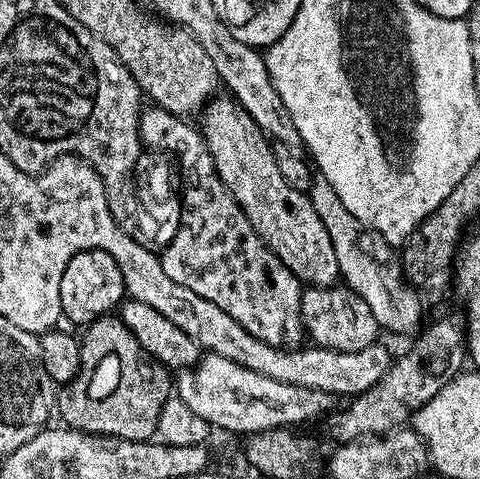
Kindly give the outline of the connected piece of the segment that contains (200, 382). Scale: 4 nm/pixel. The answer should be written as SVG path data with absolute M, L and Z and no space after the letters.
M210 353L199 368L176 373L175 394L198 414L210 419L220 431L246 436L275 428L295 428L323 414L334 413L340 407L340 395L333 391L291 384L273 377L248 371L223 356Z

